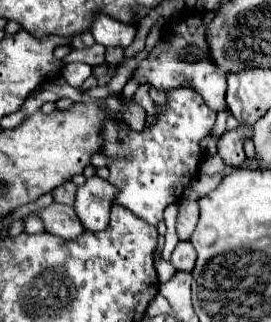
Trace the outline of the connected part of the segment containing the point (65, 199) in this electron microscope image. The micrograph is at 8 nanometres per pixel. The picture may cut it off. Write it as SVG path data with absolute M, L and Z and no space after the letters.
M65 181L65 183L63 183L63 185L59 185L57 189L53 189L53 191L51 191L51 195L53 195L53 201L71 205L71 199L75 197L75 191L77 191L77 187L75 187L71 181Z

